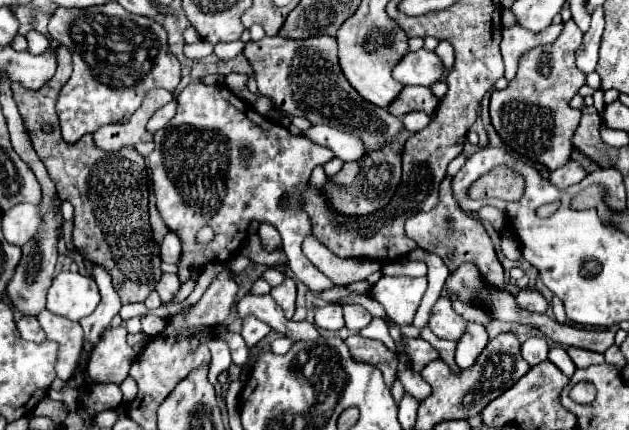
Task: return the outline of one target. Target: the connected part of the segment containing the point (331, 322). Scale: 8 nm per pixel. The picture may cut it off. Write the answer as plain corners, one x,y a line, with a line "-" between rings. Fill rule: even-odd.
326,304
324,308
316,310
316,326
322,330
340,330
344,326
342,306
340,304

